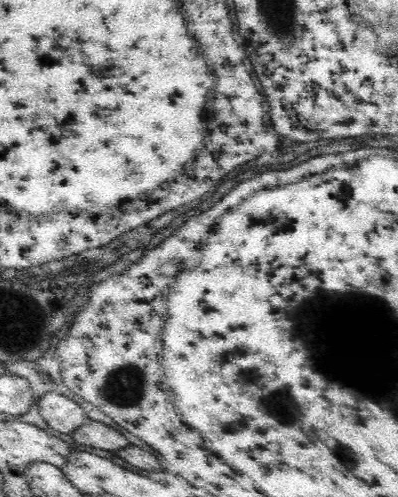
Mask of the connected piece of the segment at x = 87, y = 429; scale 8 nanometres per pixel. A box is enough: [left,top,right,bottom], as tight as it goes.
[70,419,129,452]

